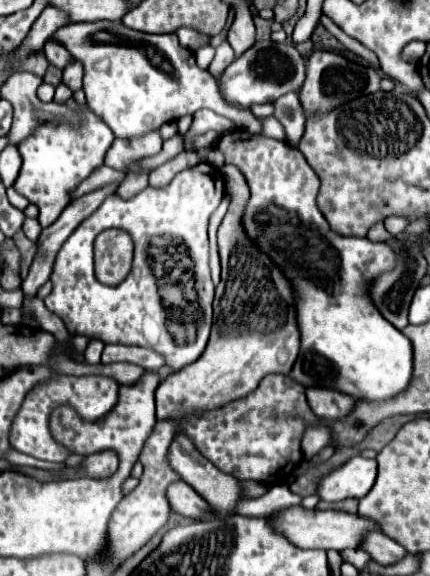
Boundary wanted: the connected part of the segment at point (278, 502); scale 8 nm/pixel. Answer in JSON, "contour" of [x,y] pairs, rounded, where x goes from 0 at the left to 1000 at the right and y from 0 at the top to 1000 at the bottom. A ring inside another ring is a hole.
{"contour":[[[665,840],[656,844],[633,844],[614,861],[595,865],[595,868],[553,868],[553,875],[544,878],[540,892],[558,892],[558,896],[623,896],[633,889],[660,885],[670,878],[688,878],[702,872],[702,861],[674,854],[674,847]]]}

